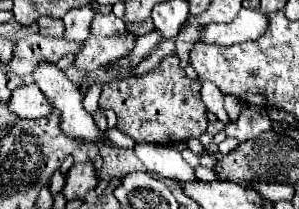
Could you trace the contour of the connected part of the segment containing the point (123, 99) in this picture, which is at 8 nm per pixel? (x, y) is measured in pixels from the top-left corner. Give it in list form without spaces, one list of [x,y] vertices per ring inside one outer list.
[[[174,55],[164,57],[156,69],[140,77],[118,79],[104,85],[100,107],[116,113],[118,129],[130,135],[136,145],[176,145],[180,141],[188,141],[190,137],[200,137],[208,127],[206,107],[200,99],[200,81],[188,79]]]

